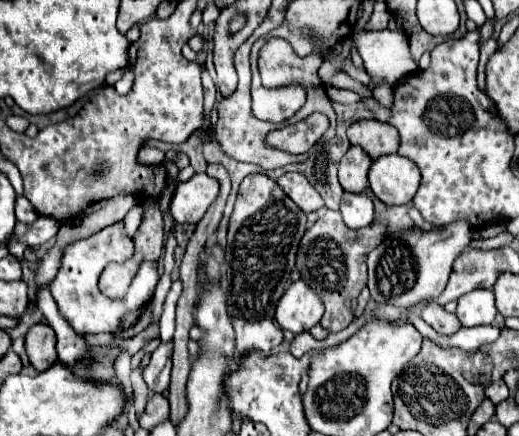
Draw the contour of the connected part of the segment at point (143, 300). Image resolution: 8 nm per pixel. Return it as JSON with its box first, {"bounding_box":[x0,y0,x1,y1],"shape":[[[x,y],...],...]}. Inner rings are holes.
{"bounding_box":[49,222,159,334],"shape":[[[121,222],[115,226],[109,226],[109,228],[103,228],[101,232],[93,234],[91,238],[81,240],[77,244],[69,244],[69,248],[65,248],[65,256],[63,256],[59,274],[53,280],[53,284],[49,286],[49,290],[51,290],[51,296],[57,304],[57,308],[59,308],[59,314],[69,322],[69,326],[77,334],[113,332],[113,330],[117,330],[119,320],[125,312],[129,312],[133,308],[141,308],[143,304],[147,304],[153,298],[155,286],[159,282],[157,262],[143,262],[139,266],[125,298],[111,300],[99,292],[97,280],[99,280],[103,268],[109,262],[125,262],[131,256],[133,256],[133,240],[121,232]]]}

